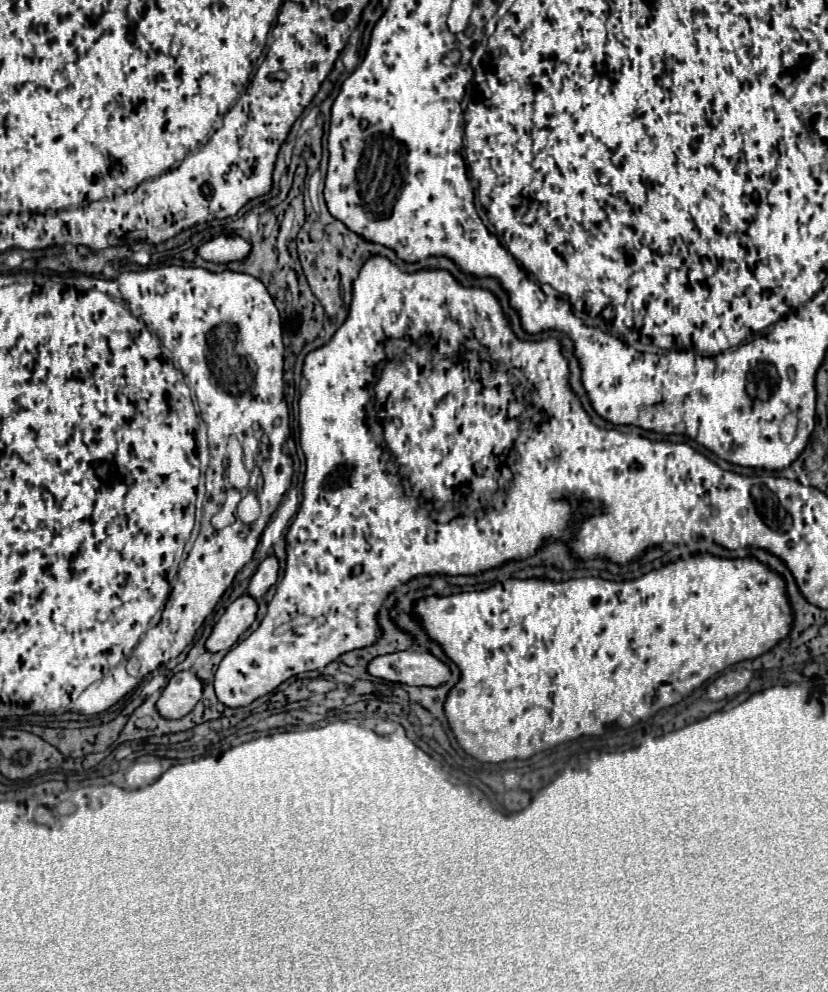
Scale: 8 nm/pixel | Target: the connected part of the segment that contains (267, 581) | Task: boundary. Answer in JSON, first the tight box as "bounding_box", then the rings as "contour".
{"bounding_box":[248,555,278,599],"contour":[[[272,555],[272,557],[266,557],[266,559],[258,565],[258,569],[256,569],[256,573],[254,573],[252,581],[250,581],[248,593],[250,593],[252,597],[260,599],[260,597],[276,583],[276,579],[278,579],[278,559]]]}

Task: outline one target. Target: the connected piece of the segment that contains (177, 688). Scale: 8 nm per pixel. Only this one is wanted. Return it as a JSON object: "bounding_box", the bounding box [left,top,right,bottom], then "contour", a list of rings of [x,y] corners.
{"bounding_box":[156,671,202,719],"contour":[[[178,671],[170,677],[156,707],[164,719],[180,719],[202,697],[202,681],[190,671]]]}

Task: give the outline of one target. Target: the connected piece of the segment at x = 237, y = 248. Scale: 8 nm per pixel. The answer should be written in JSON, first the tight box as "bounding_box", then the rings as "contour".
{"bounding_box":[198,235,252,263],"contour":[[[220,235],[208,243],[204,243],[198,249],[198,255],[212,263],[230,263],[230,261],[242,261],[248,257],[252,245],[238,237],[238,235]]]}

